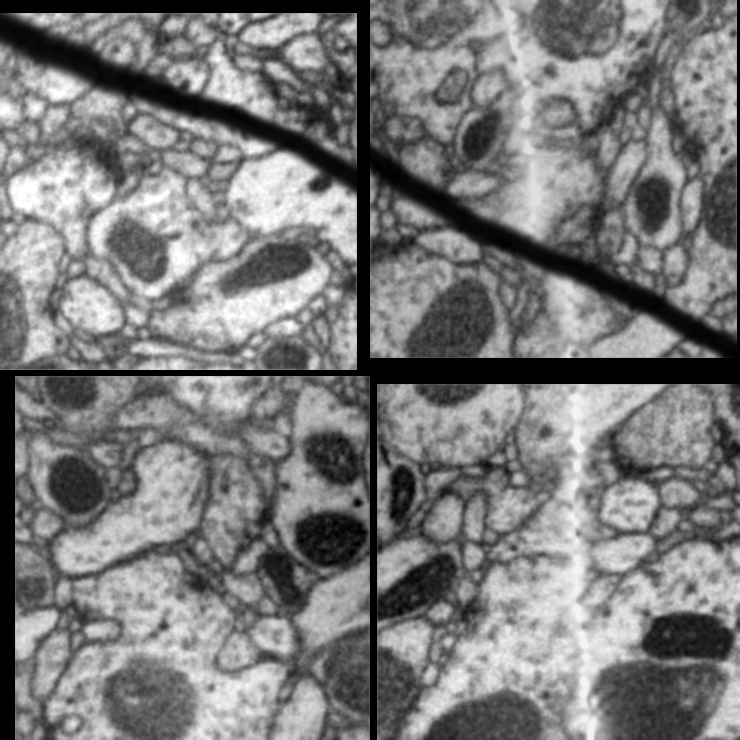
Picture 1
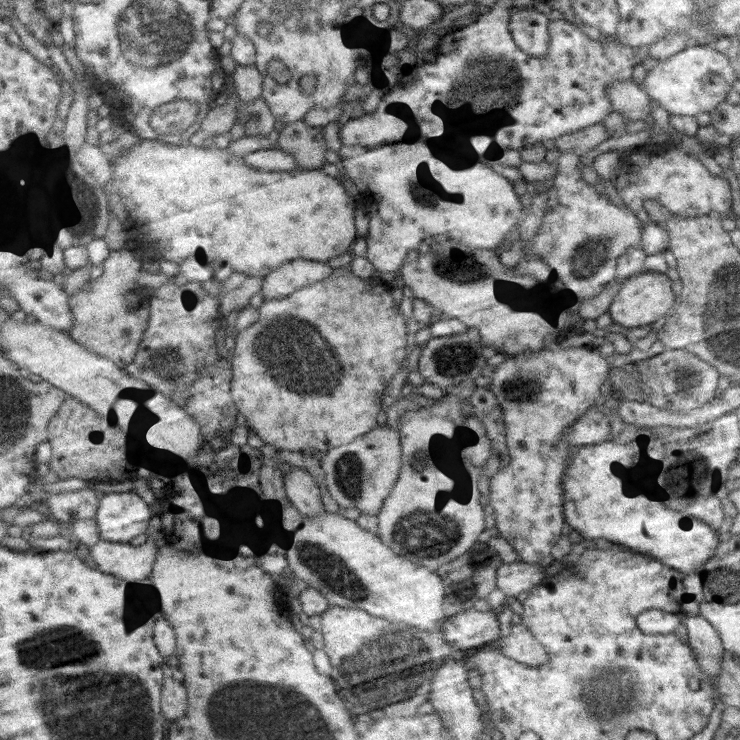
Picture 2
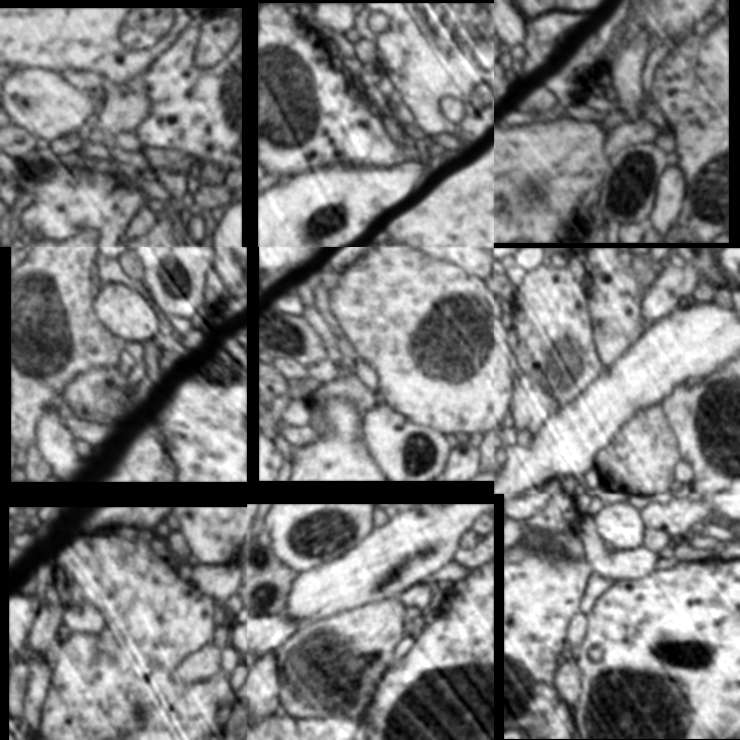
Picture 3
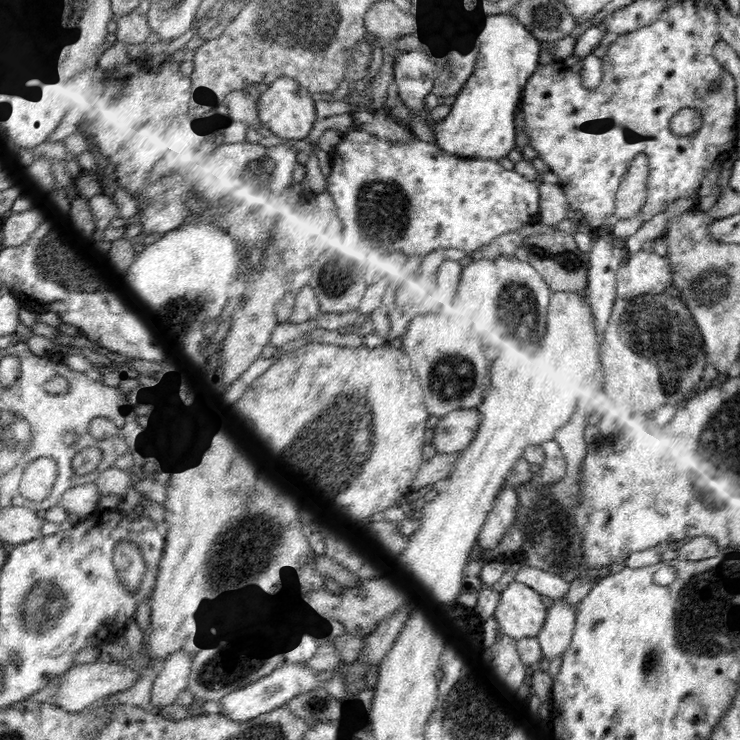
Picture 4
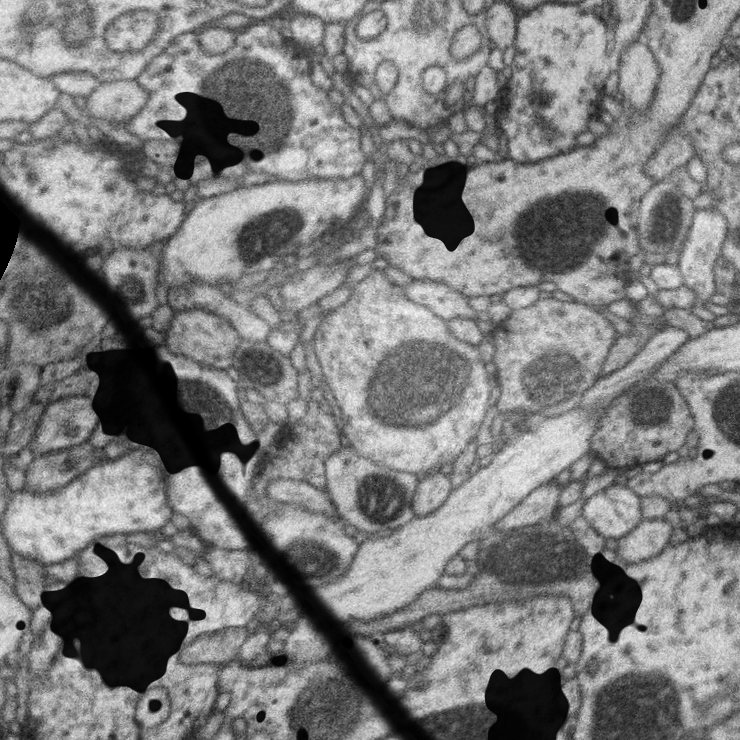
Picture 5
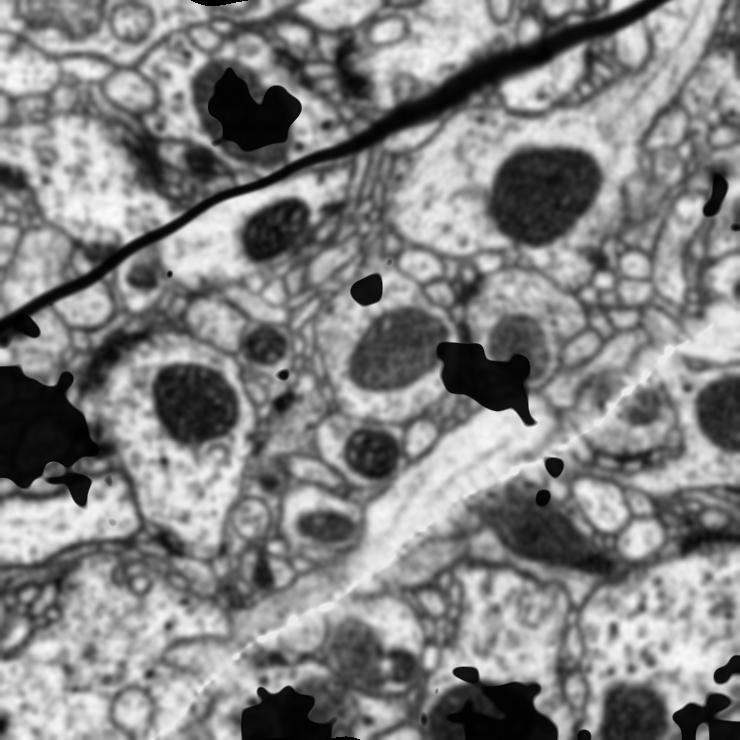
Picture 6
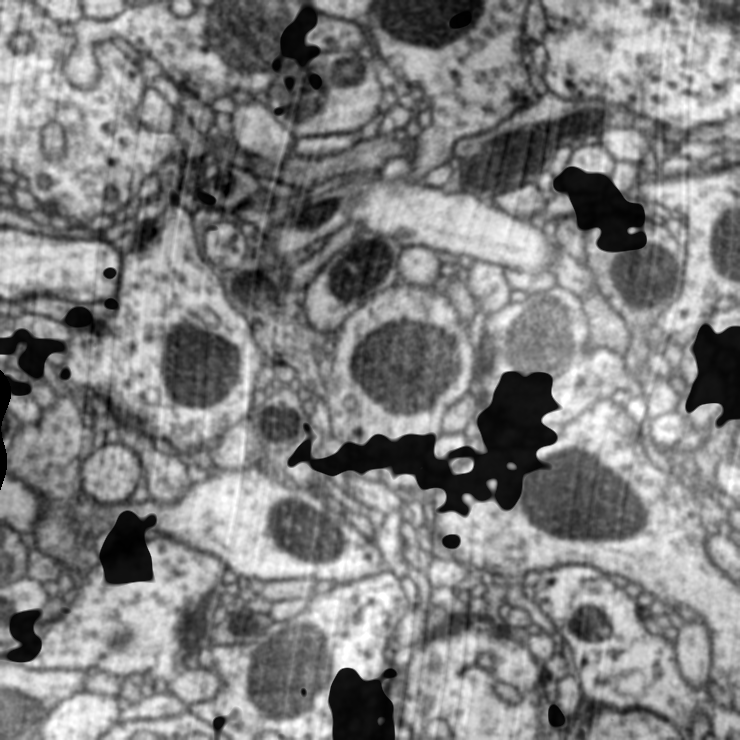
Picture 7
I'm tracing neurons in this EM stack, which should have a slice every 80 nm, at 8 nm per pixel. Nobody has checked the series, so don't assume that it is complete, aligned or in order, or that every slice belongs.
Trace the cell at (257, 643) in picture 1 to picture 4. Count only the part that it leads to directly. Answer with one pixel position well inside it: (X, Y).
(602, 293)

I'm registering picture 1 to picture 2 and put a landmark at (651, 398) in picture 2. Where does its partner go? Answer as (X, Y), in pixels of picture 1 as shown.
(108, 401)

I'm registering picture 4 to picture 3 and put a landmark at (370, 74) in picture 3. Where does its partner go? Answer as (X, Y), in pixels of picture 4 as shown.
(62, 349)

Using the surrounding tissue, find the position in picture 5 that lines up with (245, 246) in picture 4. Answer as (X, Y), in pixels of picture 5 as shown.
(210, 283)

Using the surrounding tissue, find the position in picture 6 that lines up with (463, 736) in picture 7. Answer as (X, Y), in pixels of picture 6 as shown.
(418, 19)

